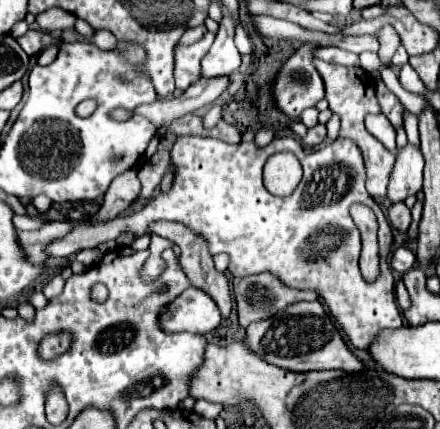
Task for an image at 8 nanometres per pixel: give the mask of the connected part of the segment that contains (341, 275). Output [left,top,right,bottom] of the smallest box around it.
[47,135,403,349]

